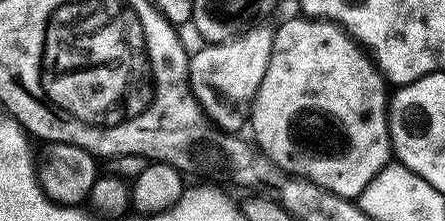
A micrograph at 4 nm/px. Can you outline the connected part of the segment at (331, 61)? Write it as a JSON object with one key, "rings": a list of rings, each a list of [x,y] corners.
{"rings":[[[298,16],[274,30],[268,69],[251,102],[249,129],[255,132],[254,144],[284,174],[317,183],[339,197],[355,199],[393,157],[387,129],[389,89],[374,61],[346,29],[334,21]]]}

